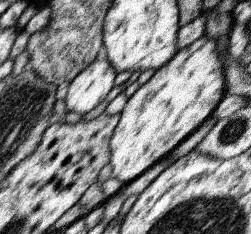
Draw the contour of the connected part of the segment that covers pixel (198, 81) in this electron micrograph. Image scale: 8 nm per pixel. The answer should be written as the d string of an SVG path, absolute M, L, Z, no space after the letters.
M207 35L200 36L193 44L179 49L178 53L127 100L120 119L110 140L110 162L112 177L118 178L124 185L135 181L138 176L150 169L156 162L165 158L183 140L195 132L213 114L221 99L225 96L226 76L220 60L220 52L215 39Z

